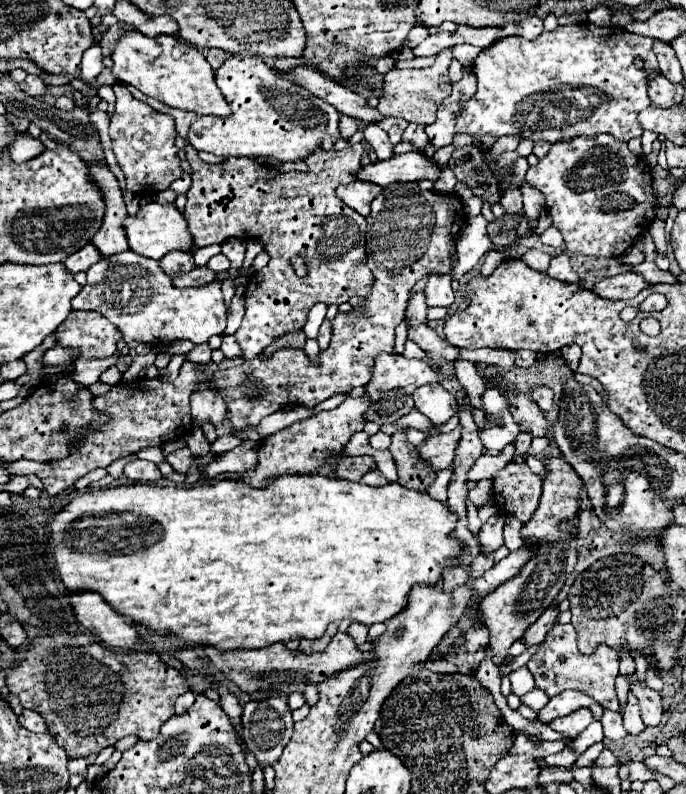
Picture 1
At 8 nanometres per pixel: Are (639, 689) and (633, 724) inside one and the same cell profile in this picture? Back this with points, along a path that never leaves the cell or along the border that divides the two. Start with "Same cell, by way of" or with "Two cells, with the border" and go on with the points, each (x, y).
Two cells, with the border (630, 691), (632, 692), (632, 695), (635, 695), (637, 697), (640, 706), (640, 713), (646, 727)

